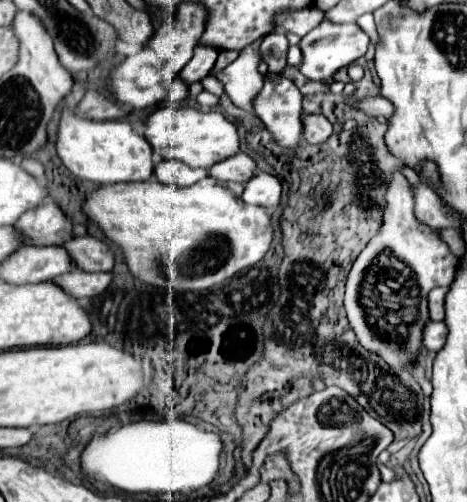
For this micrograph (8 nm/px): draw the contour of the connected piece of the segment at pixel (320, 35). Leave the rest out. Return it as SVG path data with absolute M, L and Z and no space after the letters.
M323 20L299 42L299 48L303 52L303 64L299 64L299 70L309 80L329 80L339 68L349 66L357 58L361 58L367 52L369 44L369 36L357 24L331 24L329 20Z

